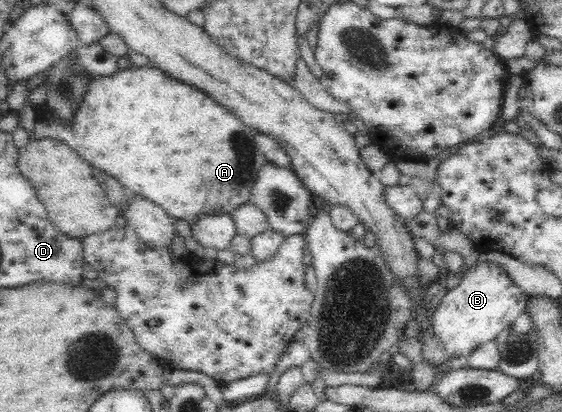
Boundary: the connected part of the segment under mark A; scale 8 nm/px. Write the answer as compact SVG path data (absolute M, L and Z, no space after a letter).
M150 65L93 77L75 118L64 124L61 120L52 115L36 122L33 136L29 138L51 138L67 144L92 168L117 178L135 196L148 198L173 220L185 220L189 225L206 215L231 214L245 202L249 203L257 174L268 161L256 146L257 129L245 125L195 86L170 78L163 70Z

